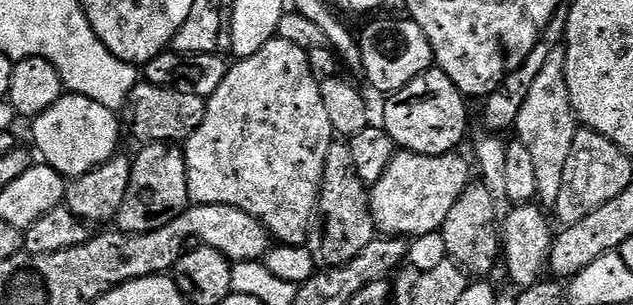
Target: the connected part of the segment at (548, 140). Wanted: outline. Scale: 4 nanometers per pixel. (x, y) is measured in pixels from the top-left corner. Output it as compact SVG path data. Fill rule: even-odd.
M556 48L549 60L545 60L545 68L541 68L537 80L533 80L529 96L523 98L521 112L513 127L514 133L525 139L529 152L533 152L533 165L537 167L538 201L544 207L554 207L561 196L565 160L569 160L576 129L577 119L567 87L567 52L566 49Z

